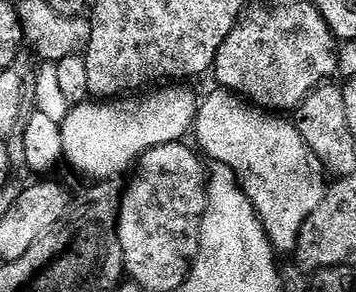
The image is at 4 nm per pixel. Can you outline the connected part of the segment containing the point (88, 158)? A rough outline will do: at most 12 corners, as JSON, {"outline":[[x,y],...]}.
{"outline":[[190,86],[75,104],[65,163],[129,173],[195,127]]}

